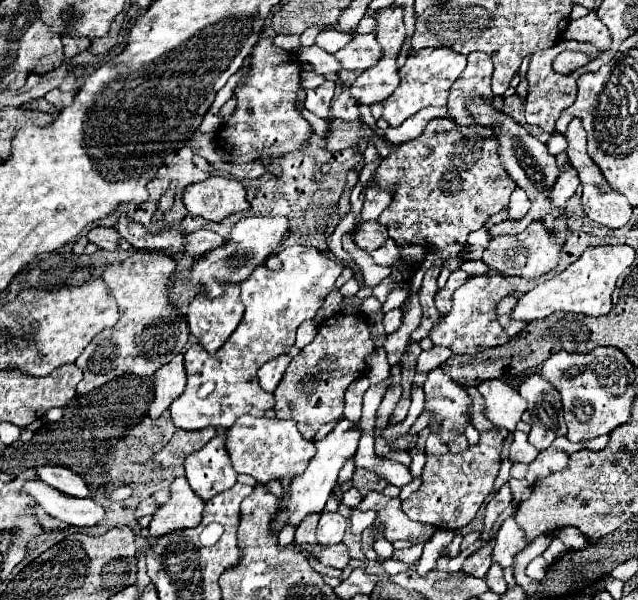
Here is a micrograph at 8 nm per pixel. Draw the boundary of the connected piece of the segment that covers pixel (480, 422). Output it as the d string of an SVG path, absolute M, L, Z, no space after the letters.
M465 388L467 394L471 396L471 424L483 432L483 430L489 430L493 424L483 416L483 398L479 394L477 388Z

